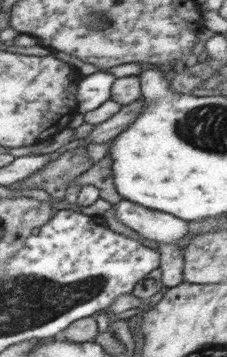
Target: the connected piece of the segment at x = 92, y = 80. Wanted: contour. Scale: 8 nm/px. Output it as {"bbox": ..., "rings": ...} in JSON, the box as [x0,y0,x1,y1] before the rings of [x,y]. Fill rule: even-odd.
{"bbox":[77,71,116,113],"rings":[[[106,71],[81,76],[77,89],[77,113],[90,112],[110,100],[112,85],[116,79]]]}

